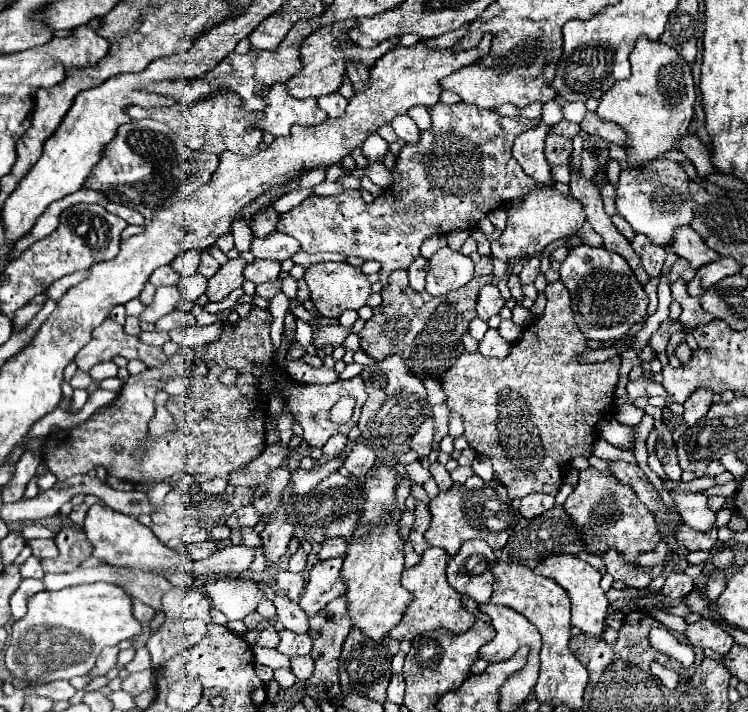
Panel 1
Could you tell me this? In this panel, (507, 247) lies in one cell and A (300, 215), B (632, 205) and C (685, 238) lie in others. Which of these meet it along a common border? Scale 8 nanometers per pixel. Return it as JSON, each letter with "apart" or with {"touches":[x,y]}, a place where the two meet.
{"A":{"touches":[532,189]},"B":"apart","C":"apart"}

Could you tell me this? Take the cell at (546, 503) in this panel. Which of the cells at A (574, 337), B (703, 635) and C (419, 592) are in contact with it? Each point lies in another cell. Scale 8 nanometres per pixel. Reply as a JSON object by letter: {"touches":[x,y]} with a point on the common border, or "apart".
{"A":{"touches":[536,494]},"B":"apart","C":"apart"}

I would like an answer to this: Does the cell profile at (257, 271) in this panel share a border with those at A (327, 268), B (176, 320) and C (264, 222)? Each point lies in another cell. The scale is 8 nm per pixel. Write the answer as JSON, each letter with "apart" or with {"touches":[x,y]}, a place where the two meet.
{"A":"apart","B":"apart","C":"apart"}

